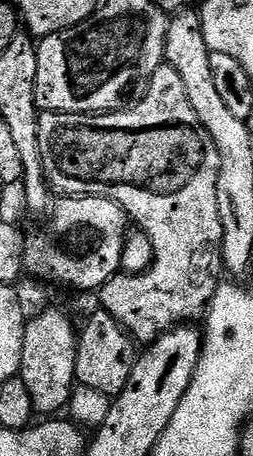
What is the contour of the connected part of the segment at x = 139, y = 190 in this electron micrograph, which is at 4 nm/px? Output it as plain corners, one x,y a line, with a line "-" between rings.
163,64
149,83
146,93
138,98
130,107
124,108
122,111
108,111
105,113
89,114
89,113
45,113
39,114
39,147
41,149
41,163
43,170
47,176
47,183
52,190
58,191
63,195
74,195
76,197
104,197
113,203
117,203
127,212
128,218
132,222
135,221
138,228
145,235
149,235
149,243
153,243
153,255
155,261
143,273
125,273
118,272
115,276
108,279
103,284
102,289
98,290
98,304
101,308
113,315
113,319
126,329
136,342
150,343
162,337
169,329
186,326
188,323
195,323
195,320
202,318
206,314
211,301
215,297
215,291
221,284
219,272
224,272
223,264
223,228
221,227
221,215
219,214
219,192
217,191
217,183
219,182
219,156
217,155
217,147
213,143
213,139
209,135
209,131
205,131
205,127
201,123
201,119
197,119
197,111
193,111
193,107
189,103
189,95
185,95
185,83
181,83
181,75
177,75
177,71
169,64

